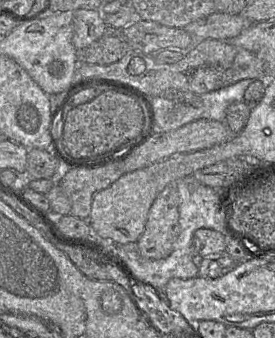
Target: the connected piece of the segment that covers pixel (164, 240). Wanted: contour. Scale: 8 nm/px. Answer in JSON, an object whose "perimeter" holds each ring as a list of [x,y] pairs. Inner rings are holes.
{"perimeter":[[[174,183],[164,188],[150,207],[144,232],[137,241],[140,256],[150,260],[169,256],[180,232],[178,207]]]}

